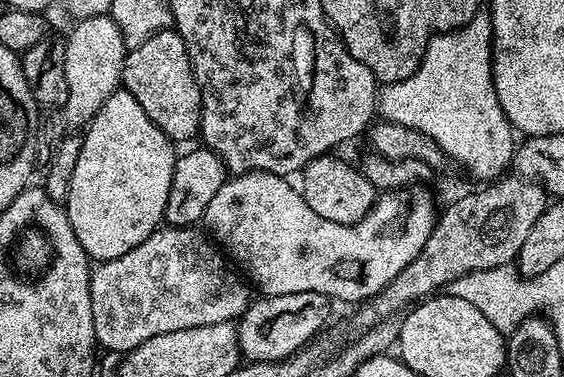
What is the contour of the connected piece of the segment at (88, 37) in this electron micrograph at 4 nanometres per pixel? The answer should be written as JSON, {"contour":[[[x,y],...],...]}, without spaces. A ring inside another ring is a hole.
{"contour":[[[112,16],[78,19],[65,40],[65,65],[67,66],[67,102],[64,106],[65,123],[77,130],[88,125],[99,110],[122,87],[121,75],[127,51],[123,34],[115,26]]]}

